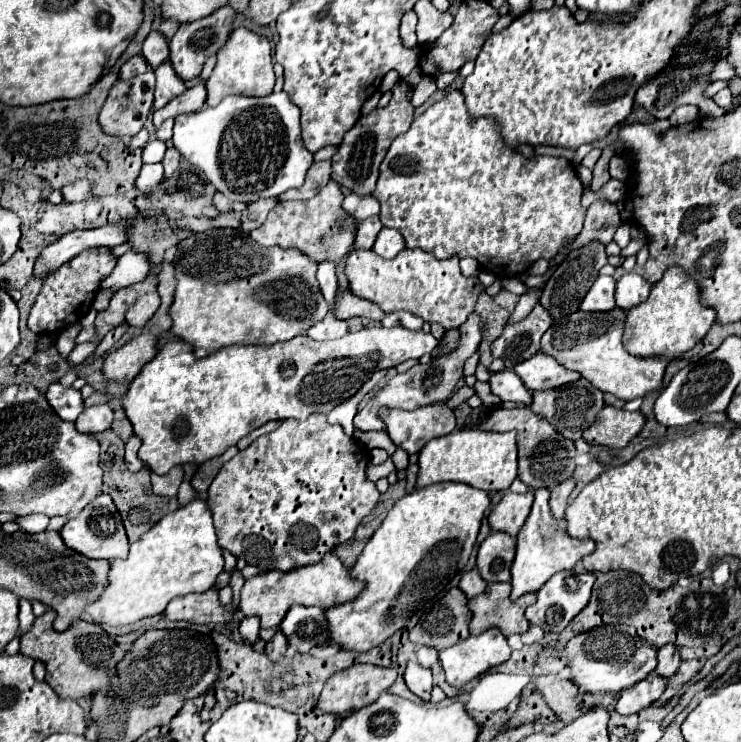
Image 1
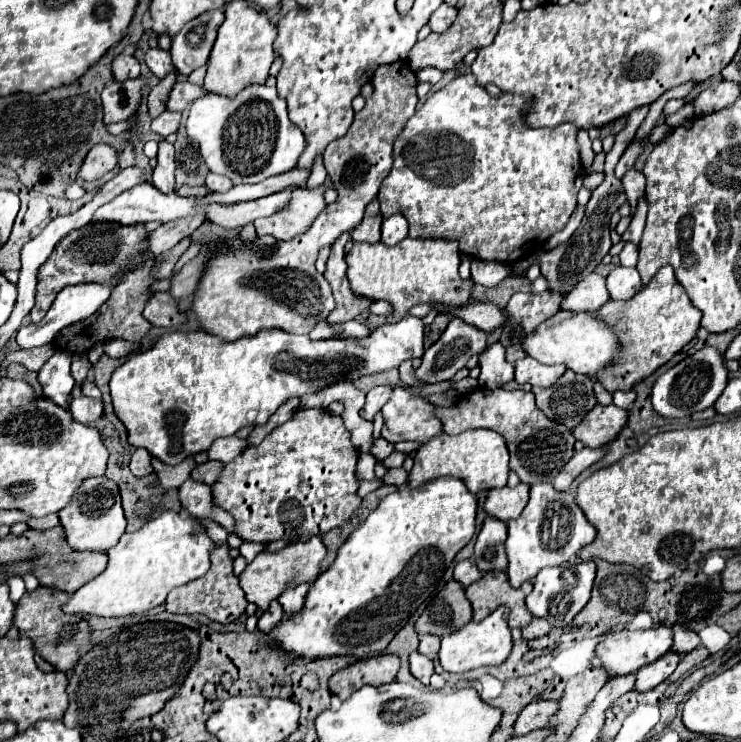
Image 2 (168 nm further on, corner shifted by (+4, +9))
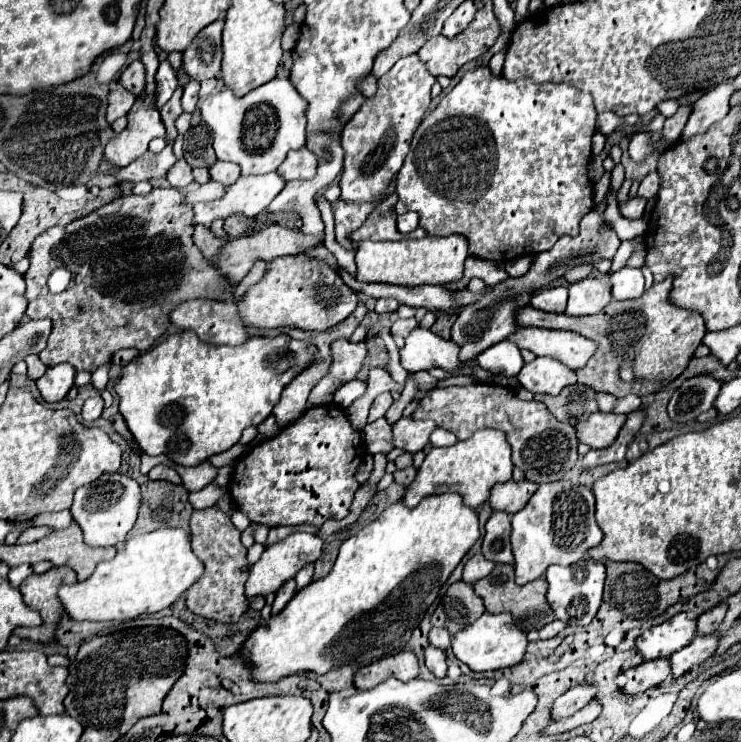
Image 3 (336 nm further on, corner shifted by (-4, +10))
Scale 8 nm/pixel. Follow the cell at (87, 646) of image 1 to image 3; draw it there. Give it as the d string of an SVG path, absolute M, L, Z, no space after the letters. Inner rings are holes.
M52 568L44 574L32 574L20 584L24 604L42 616L42 624L36 628L16 628L16 636L40 644L54 640L60 618L64 616L64 608L56 594L62 584L76 584L76 574L70 568Z

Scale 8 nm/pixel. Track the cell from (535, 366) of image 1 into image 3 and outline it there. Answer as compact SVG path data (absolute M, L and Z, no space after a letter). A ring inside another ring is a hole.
M536 358L528 364L524 364L524 368L518 374L518 380L530 392L556 394L564 386L576 382L576 372L566 368L558 360Z

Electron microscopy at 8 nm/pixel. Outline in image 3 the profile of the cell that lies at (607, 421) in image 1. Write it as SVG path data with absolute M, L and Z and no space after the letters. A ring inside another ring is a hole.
M594 412L592 416L588 416L588 420L576 426L578 440L588 444L590 448L606 448L616 440L626 418L628 418L626 414Z

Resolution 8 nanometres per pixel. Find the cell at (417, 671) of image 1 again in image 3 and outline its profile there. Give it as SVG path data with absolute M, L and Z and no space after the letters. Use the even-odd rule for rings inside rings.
M428 646L426 652L424 652L424 658L426 658L426 668L436 678L444 678L446 676L446 652L444 650L436 650L436 648Z

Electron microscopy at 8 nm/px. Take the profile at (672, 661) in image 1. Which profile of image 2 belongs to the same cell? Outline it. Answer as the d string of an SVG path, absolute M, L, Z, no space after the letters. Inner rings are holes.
M674 625L672 631L674 631L672 651L676 651L676 653L690 653L692 649L696 649L700 645L700 637L698 637L696 631L684 629L682 625Z

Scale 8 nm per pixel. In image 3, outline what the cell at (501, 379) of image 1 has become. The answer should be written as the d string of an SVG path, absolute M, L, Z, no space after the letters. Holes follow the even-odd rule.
M502 340L502 342L490 346L482 354L478 354L476 362L480 368L492 372L494 376L504 376L504 378L518 376L520 368L524 366L518 346L510 340Z

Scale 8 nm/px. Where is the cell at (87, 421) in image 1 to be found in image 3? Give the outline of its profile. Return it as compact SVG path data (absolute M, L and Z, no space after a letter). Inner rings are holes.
M90 396L90 398L86 398L86 402L82 406L82 418L88 420L88 422L92 422L92 420L96 420L96 418L102 416L102 410L104 410L102 398L100 396Z

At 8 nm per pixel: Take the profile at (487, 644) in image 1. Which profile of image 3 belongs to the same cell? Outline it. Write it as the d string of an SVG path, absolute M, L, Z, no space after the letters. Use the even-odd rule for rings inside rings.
M508 612L504 614L488 614L480 616L472 626L460 630L454 640L452 640L452 650L454 656L464 662L470 670L474 672L484 672L484 670L498 670L498 668L508 668L516 666L522 662L524 650L526 650L526 634L516 628L512 616Z

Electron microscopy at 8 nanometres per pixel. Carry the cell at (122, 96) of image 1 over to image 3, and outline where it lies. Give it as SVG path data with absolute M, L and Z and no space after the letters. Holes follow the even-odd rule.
M112 84L112 90L110 90L110 96L108 96L108 112L106 112L108 122L112 124L116 118L126 116L128 110L132 108L134 100L136 100L136 96L132 92L122 88L120 84Z

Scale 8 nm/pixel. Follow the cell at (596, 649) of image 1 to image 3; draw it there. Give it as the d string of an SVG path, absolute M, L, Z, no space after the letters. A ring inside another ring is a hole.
M680 612L674 618L644 630L636 638L634 650L636 654L642 656L642 660L668 658L670 654L690 644L690 640L696 634L694 626L696 626L696 620L690 620L684 612Z

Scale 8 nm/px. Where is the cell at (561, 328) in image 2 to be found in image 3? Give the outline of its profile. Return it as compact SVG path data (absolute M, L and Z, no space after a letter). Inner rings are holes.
M518 328L508 336L516 346L534 352L536 356L548 356L560 360L564 366L578 370L596 354L598 344L570 330L546 330L546 328Z

